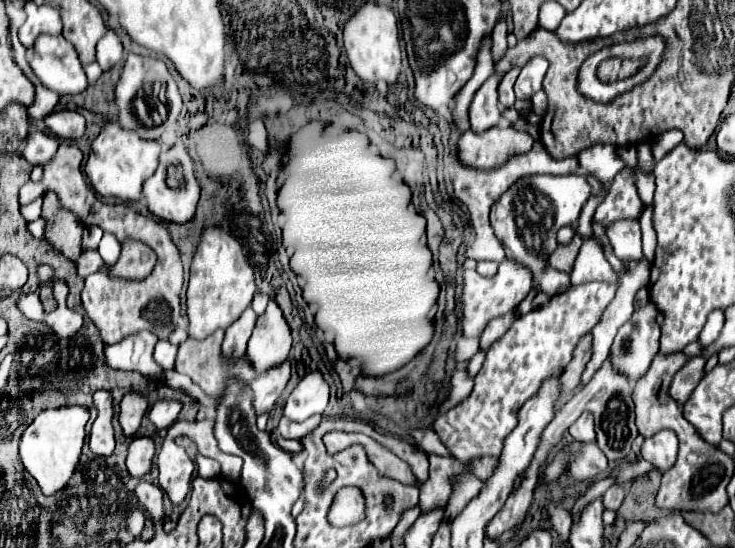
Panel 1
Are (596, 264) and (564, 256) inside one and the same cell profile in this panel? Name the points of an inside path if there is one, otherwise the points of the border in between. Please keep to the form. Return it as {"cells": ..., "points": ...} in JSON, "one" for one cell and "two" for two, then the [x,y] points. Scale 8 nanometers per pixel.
{"cells":"two","points":[[570,274],[573,272],[574,264],[577,260],[578,252],[580,251],[581,245],[583,244],[583,240]]}

